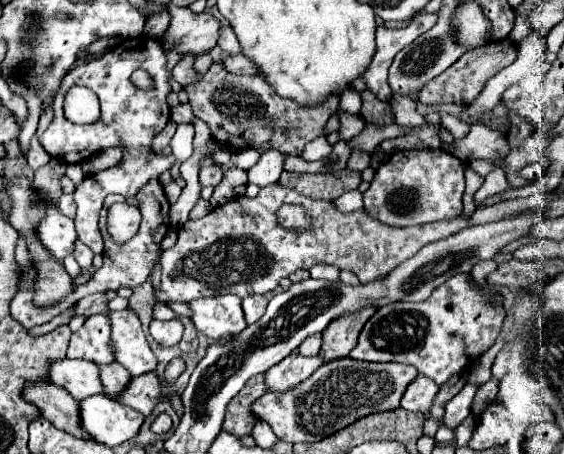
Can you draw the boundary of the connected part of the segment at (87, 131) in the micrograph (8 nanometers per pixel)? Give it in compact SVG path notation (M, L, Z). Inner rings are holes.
M139 36L135 40L123 40L115 48L111 48L109 54L103 54L95 60L85 60L89 56L89 48L79 50L75 68L65 76L59 94L53 102L53 122L41 136L41 144L47 154L61 158L65 162L81 162L95 152L111 146L123 146L123 162L119 166L107 168L95 176L89 176L87 182L81 182L79 188L75 188L75 202L77 202L77 216L75 216L75 230L79 234L79 240L87 244L95 254L103 252L103 240L97 228L99 222L99 210L103 206L103 200L107 194L123 194L123 196L135 196L137 190L151 178L159 178L165 170L169 170L175 162L175 158L161 158L151 152L149 144L151 138L165 128L169 122L169 106L167 106L167 94L171 92L169 74L165 70L165 52L161 48L161 42L149 36ZM143 68L147 70L155 80L155 90L143 92L135 90L131 86L131 74L133 70ZM71 86L87 86L91 88L101 102L101 120L97 120L91 126L79 126L63 118L63 100Z

